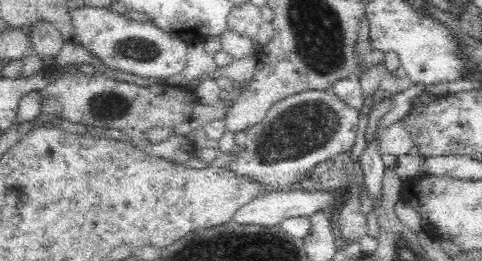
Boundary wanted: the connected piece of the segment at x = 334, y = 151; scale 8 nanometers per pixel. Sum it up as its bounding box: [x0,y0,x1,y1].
[226,90,359,192]

